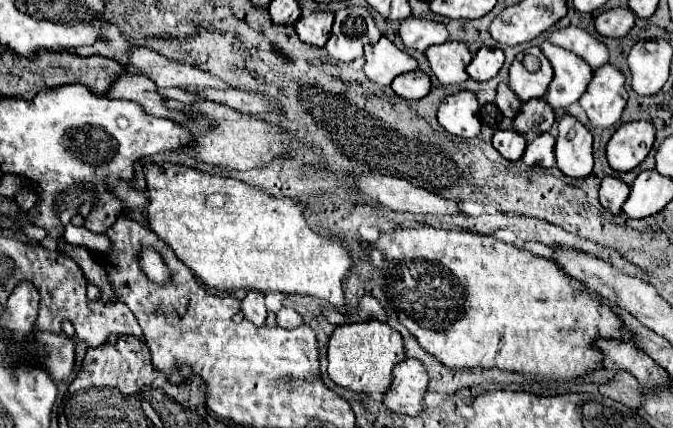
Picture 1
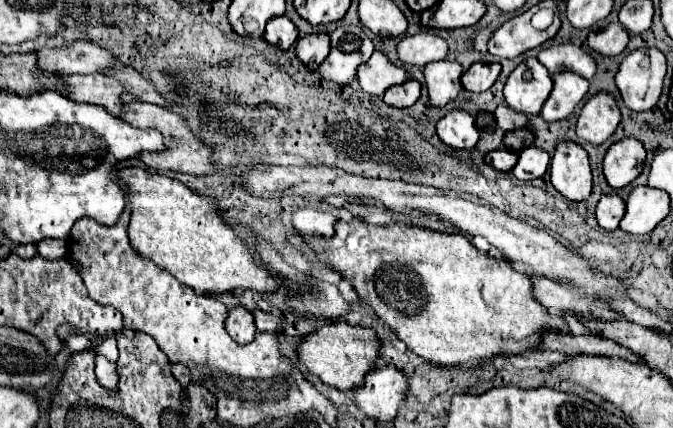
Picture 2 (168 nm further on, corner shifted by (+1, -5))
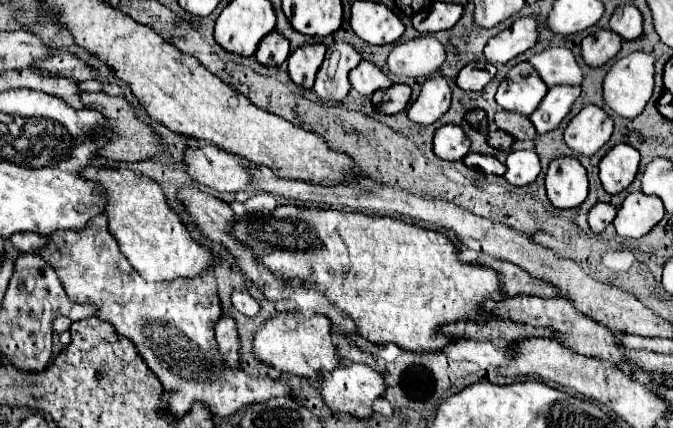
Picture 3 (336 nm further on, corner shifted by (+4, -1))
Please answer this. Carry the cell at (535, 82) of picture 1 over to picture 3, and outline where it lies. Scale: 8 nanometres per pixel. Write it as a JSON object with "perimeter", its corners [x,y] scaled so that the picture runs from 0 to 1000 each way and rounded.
{"perimeter":[[[771,145],[756,164],[750,187],[741,196],[736,234],[747,257],[771,262],[771,266],[792,266],[801,238],[813,220],[810,192],[798,182],[798,164],[786,154],[786,145]]]}

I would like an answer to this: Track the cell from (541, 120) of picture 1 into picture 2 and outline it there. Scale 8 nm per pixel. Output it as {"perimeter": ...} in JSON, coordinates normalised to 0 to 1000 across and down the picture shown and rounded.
{"perimeter":[[[764,304],[761,313],[755,313],[752,308],[752,318],[749,318],[749,341],[755,346],[755,350],[764,350],[764,355],[773,355],[773,350],[779,350],[779,346],[785,346],[790,332],[793,332],[793,313],[788,308],[788,304]]]}

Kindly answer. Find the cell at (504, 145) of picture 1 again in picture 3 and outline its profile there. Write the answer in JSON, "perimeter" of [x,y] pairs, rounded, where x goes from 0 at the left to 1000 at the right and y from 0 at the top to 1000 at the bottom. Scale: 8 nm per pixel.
{"perimeter":[[[700,355],[700,360],[694,360],[694,364],[688,369],[688,379],[691,379],[694,388],[712,393],[712,397],[718,397],[718,402],[724,402],[724,407],[741,407],[741,411],[750,407],[750,383],[744,383],[744,379],[741,379],[736,364],[730,364],[730,360]]]}

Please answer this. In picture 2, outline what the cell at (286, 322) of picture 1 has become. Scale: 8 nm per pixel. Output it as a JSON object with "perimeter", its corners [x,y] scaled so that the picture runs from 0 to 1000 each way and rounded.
{"perimeter":[[[377,720],[374,724],[374,738],[377,738],[377,752],[380,752],[380,766],[383,771],[401,776],[401,771],[407,771],[407,766],[416,762],[416,743],[407,738],[407,734],[401,734],[401,729],[389,729],[389,724]]]}

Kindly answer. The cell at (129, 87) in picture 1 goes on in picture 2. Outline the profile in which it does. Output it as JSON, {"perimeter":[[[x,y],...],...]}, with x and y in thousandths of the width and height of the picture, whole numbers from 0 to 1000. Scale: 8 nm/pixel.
{"perimeter":[[[107,173],[95,178],[95,196],[101,201],[98,229],[110,238],[143,243],[160,257],[163,266],[178,271],[178,248],[181,248],[178,224],[184,215],[184,201],[169,182],[160,182],[155,173],[131,173],[131,178]]]}

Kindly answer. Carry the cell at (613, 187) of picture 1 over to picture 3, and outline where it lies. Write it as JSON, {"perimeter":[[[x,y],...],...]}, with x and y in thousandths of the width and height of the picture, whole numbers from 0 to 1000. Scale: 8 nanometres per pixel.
{"perimeter":[[[887,472],[875,495],[875,528],[884,547],[893,547],[917,505],[917,486],[902,472]]]}

